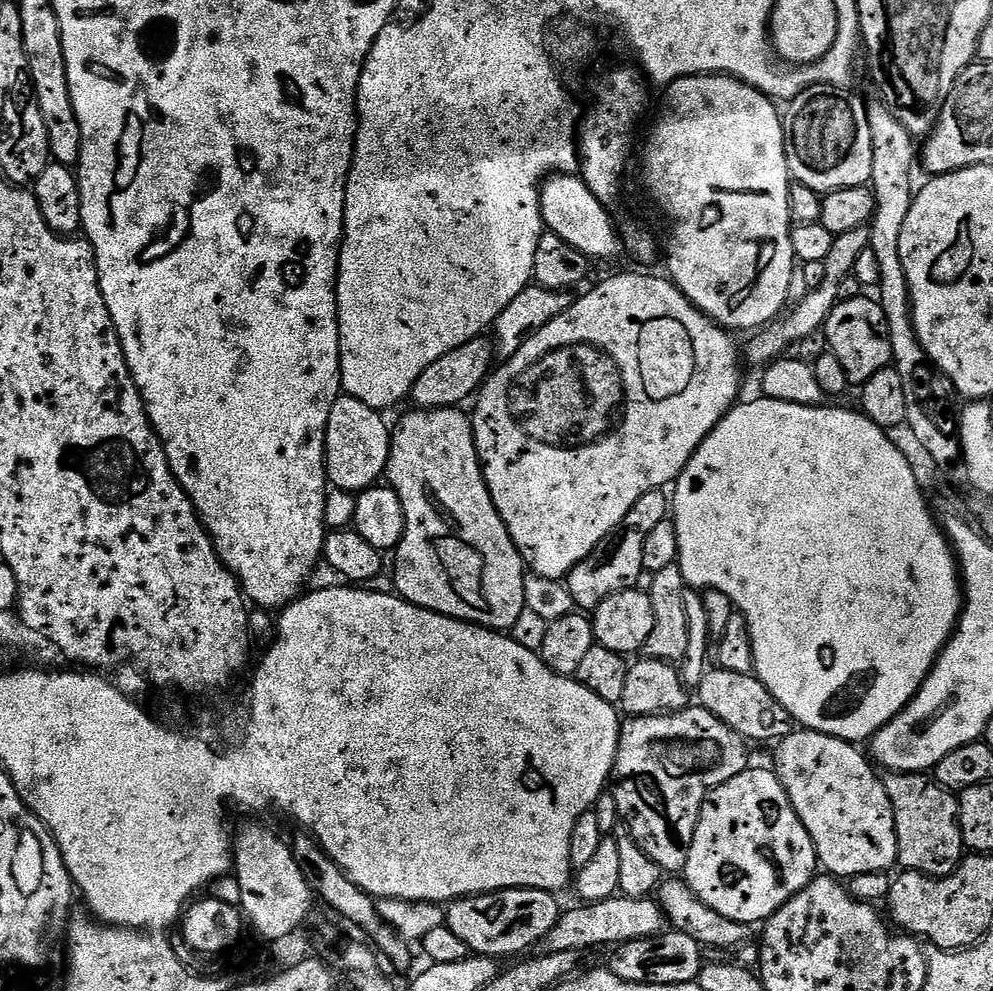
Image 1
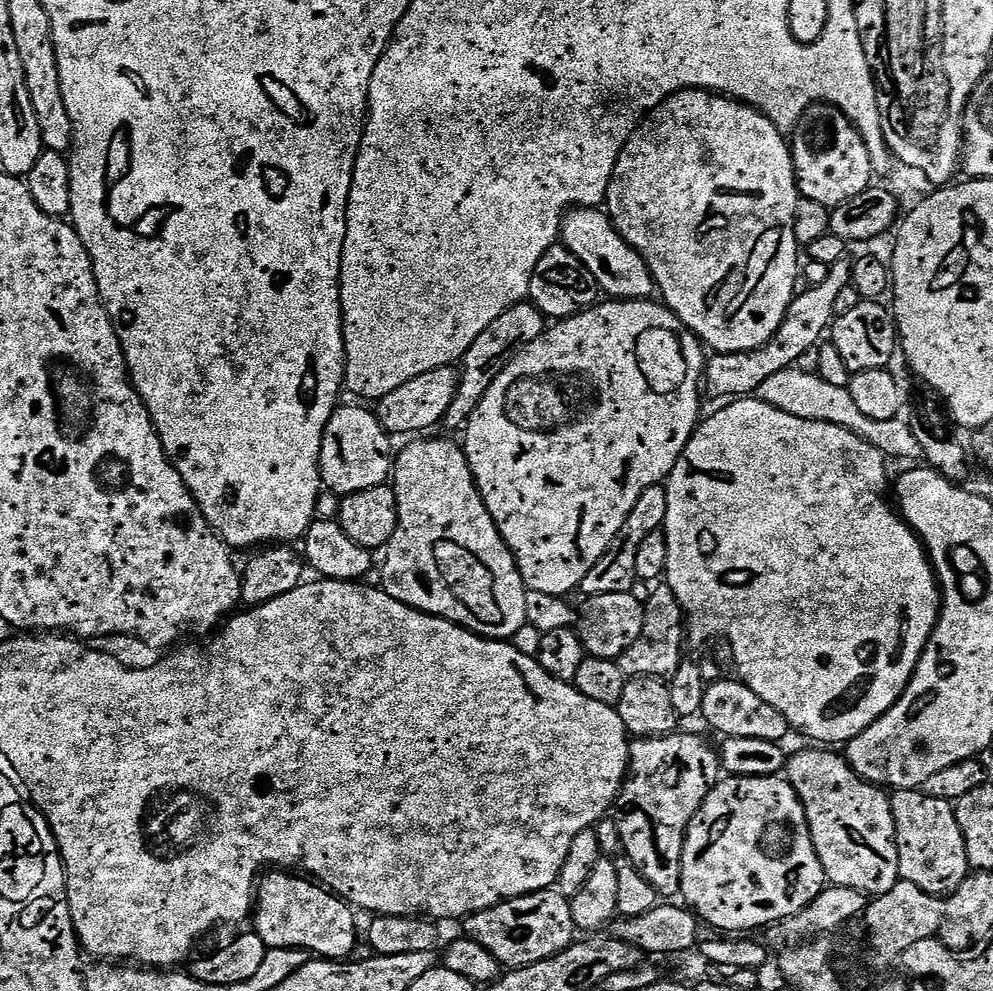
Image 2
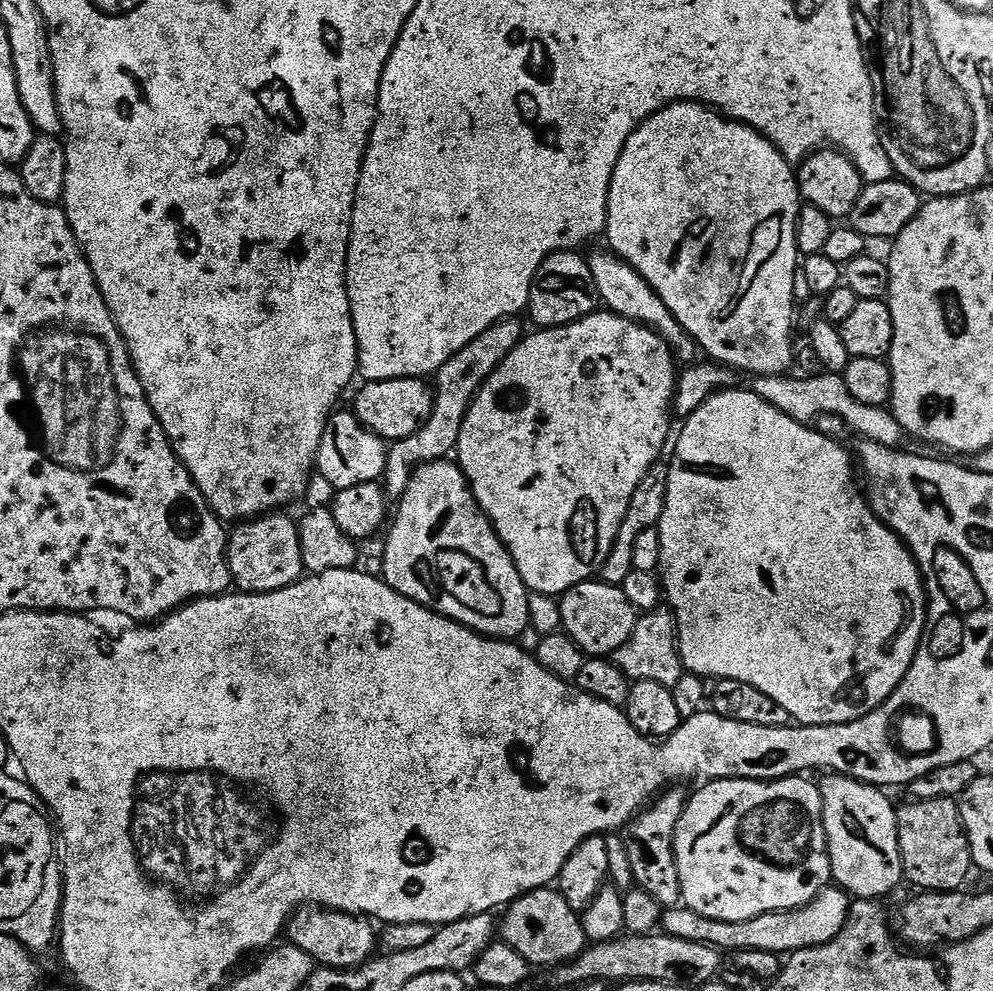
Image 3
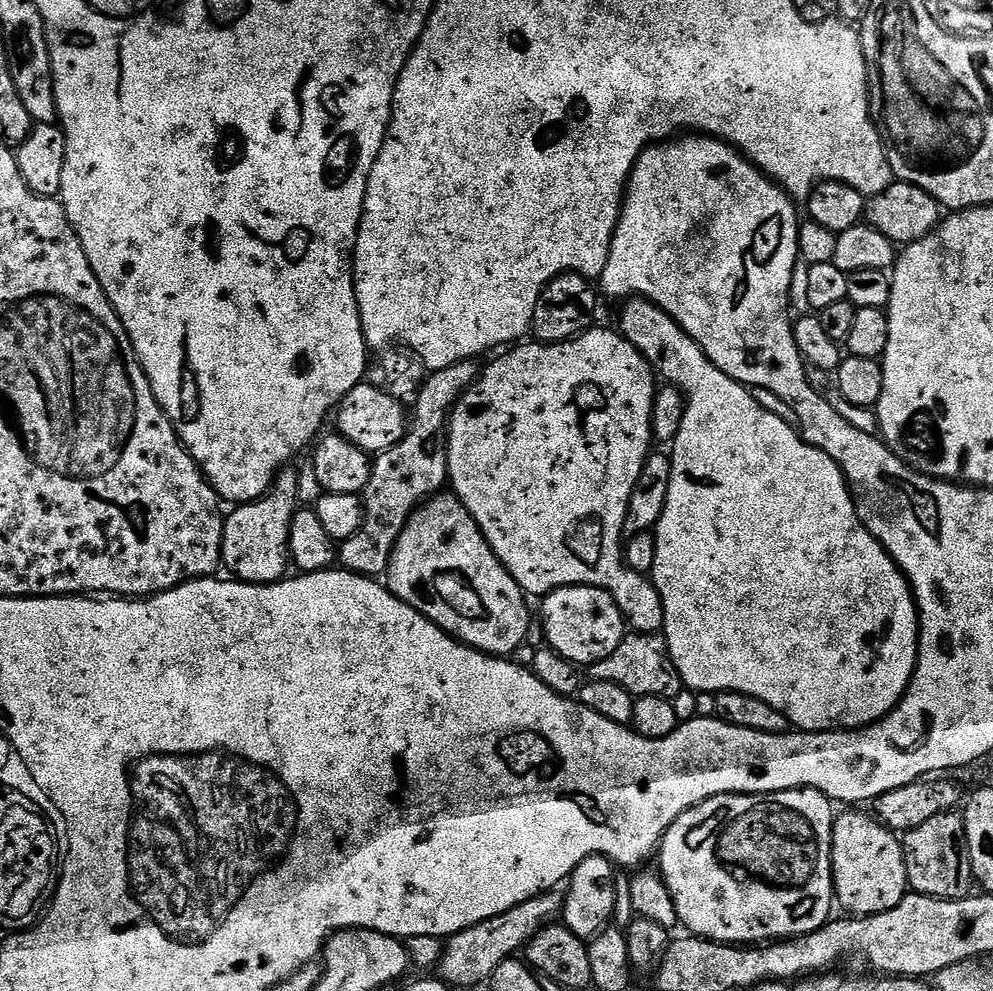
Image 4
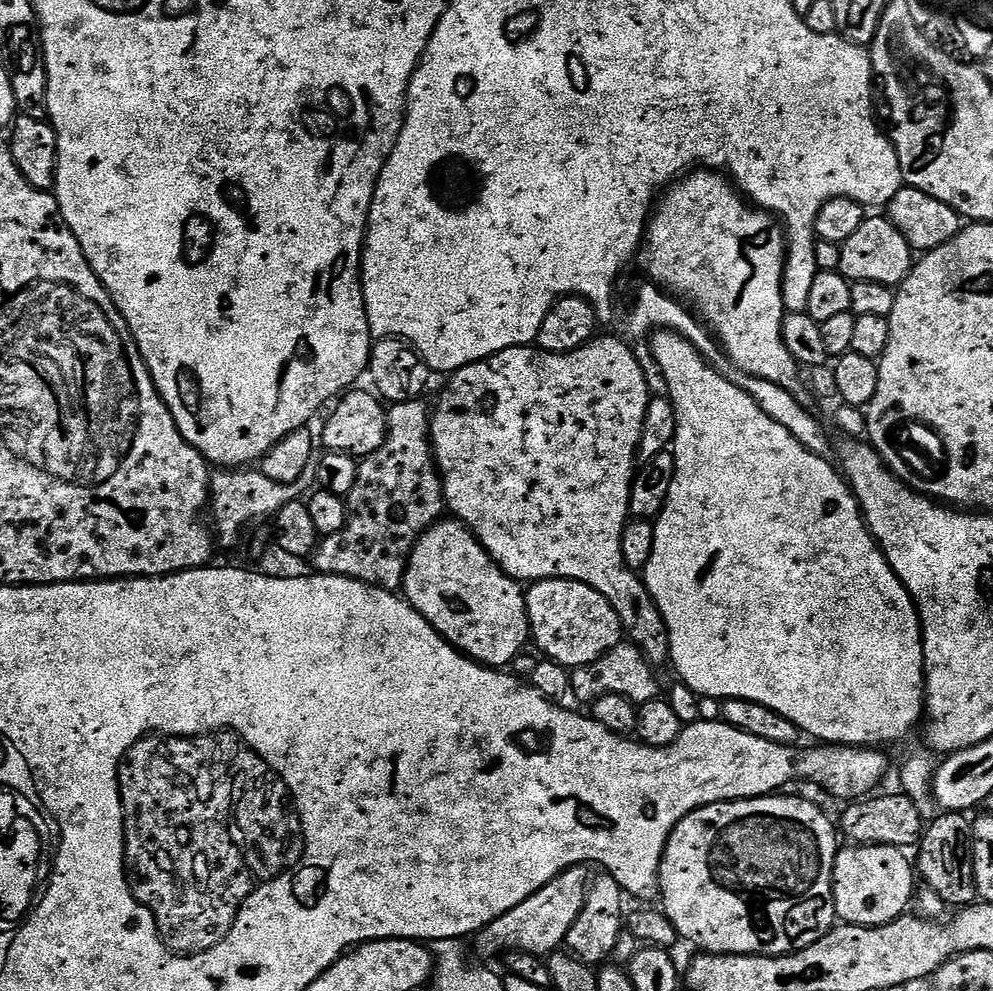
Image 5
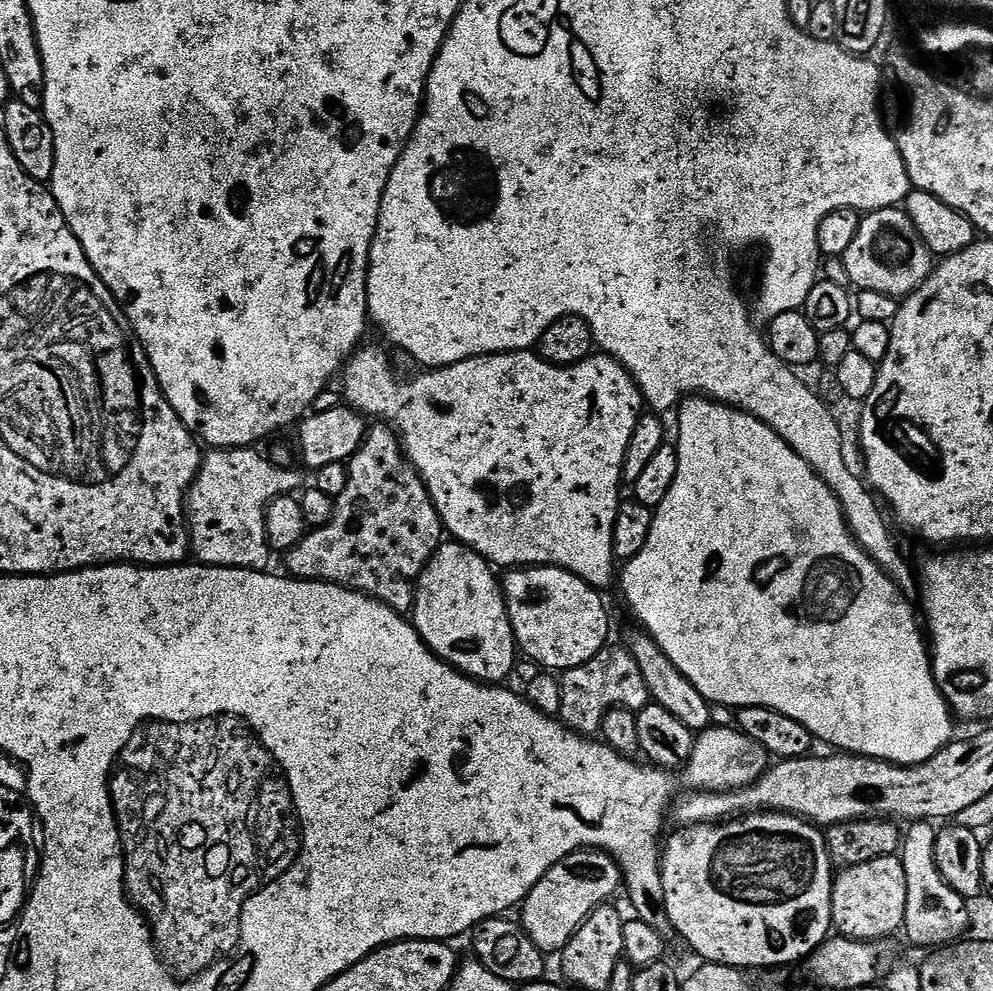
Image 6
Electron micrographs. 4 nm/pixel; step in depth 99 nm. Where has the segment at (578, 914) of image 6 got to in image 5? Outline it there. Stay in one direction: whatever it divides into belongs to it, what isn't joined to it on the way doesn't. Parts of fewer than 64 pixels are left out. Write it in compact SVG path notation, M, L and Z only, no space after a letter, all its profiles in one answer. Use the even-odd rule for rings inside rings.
M587 867L568 868L558 874L545 888L535 892L526 902L514 906L514 910L506 910L494 922L475 933L476 948L484 956L496 956L511 952L528 952L541 958L547 958L567 941L570 926L574 926L574 918L582 910L586 902L590 872Z

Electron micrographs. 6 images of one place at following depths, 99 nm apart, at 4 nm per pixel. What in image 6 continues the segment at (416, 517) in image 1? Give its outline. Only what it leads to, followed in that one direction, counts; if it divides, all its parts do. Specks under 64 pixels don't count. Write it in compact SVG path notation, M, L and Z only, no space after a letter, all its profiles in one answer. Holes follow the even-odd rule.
M444 542L428 559L422 574L416 579L416 594L412 602L410 619L416 626L416 633L424 639L424 644L434 655L451 664L453 668L483 682L496 686L508 675L512 676L518 664L518 645L512 632L512 623L504 605L501 581L496 580L493 565L473 548L459 542Z

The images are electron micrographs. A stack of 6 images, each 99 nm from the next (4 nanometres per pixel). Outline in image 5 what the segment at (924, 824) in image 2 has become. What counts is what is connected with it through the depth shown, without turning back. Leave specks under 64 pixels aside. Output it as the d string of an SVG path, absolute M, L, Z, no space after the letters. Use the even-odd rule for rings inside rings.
M949 812L929 823L918 841L919 848L920 853L914 856L914 868L928 890L940 895L948 906L977 903L972 865L972 820L967 815Z

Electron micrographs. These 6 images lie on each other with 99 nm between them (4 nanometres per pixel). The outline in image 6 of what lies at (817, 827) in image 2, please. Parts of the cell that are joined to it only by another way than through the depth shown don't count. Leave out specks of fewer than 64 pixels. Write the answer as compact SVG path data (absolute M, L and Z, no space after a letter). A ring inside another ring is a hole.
M899 855L874 858L874 862L862 862L862 866L843 869L832 882L832 923L835 931L851 940L887 941L901 931L906 918L906 875Z

